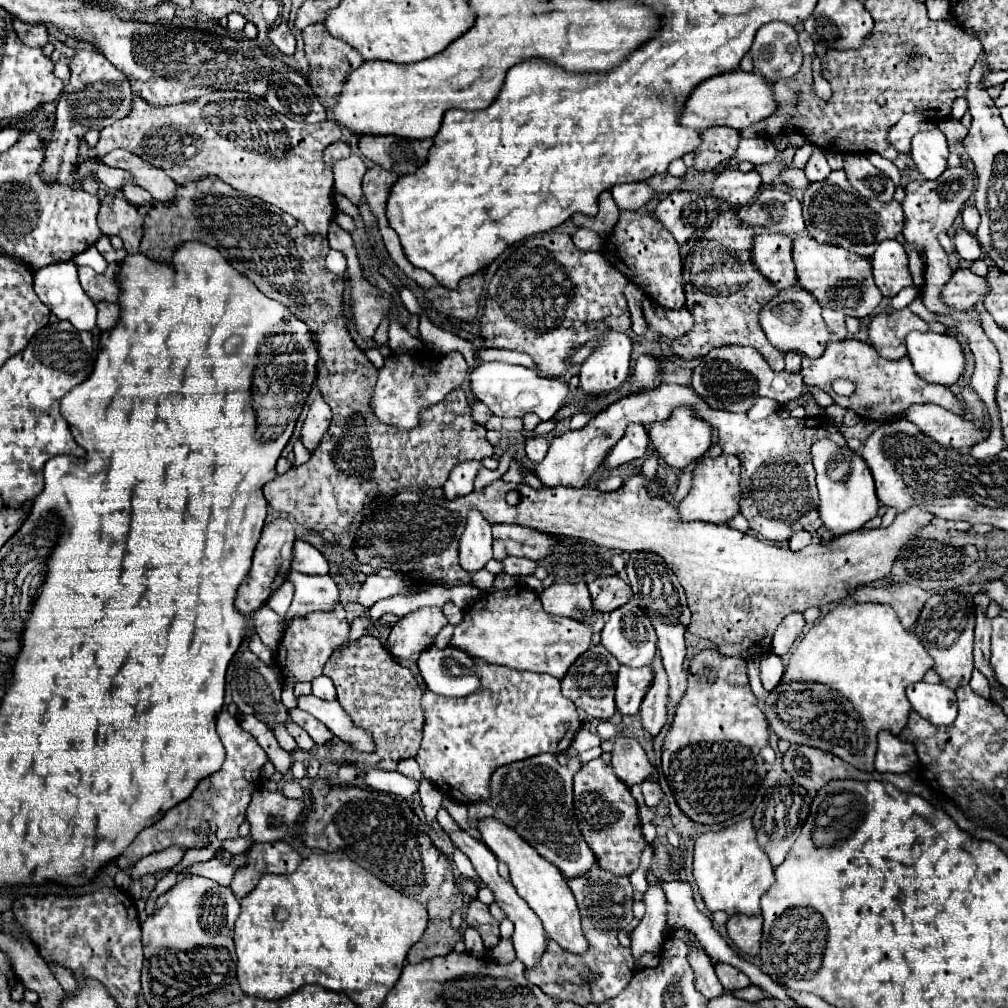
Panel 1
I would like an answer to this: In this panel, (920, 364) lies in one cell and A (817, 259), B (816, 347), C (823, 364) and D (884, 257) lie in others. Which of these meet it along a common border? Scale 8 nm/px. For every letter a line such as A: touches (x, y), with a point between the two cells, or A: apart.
A: apart
B: apart
C: touches (922, 377)
D: apart

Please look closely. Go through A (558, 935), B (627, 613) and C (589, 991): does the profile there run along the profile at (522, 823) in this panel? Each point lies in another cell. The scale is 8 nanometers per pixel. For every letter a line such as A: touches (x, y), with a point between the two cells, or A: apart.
A: touches (531, 846)
B: apart
C: touches (582, 874)

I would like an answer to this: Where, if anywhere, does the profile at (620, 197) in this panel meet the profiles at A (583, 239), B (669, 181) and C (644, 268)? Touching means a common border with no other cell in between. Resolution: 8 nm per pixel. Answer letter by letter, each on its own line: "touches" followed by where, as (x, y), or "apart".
A: apart
B: touches (652, 188)
C: touches (631, 210)

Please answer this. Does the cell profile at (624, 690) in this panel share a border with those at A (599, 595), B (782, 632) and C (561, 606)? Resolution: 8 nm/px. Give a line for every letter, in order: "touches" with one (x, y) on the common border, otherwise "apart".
A: apart
B: apart
C: apart

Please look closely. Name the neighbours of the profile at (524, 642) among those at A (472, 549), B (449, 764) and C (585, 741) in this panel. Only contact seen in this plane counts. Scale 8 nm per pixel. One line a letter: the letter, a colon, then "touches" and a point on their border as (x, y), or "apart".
A: apart
B: touches (516, 669)
C: apart

